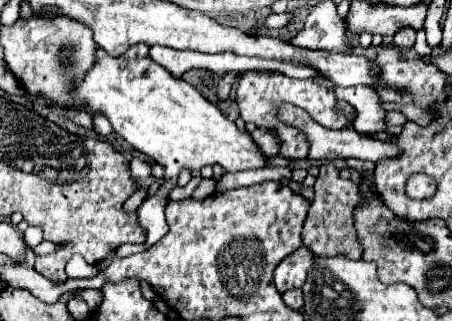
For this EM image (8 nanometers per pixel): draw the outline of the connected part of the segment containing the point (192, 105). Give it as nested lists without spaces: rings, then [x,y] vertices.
[[[136,43],[116,59],[102,49],[98,49],[96,57],[96,65],[86,73],[86,79],[76,87],[74,95],[84,99],[92,113],[104,113],[118,135],[164,167],[164,185],[138,209],[140,225],[148,233],[148,247],[158,243],[168,231],[164,209],[170,201],[170,191],[178,185],[182,169],[196,171],[206,165],[220,165],[224,171],[236,173],[270,167],[268,157],[258,149],[250,133],[240,131],[234,121],[222,115],[220,109],[206,101],[190,83],[172,77],[164,67],[154,63],[148,57],[146,43]]]

